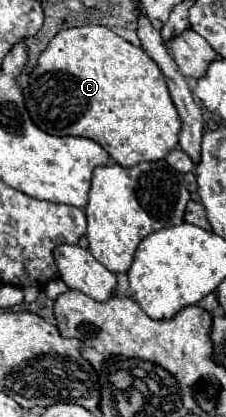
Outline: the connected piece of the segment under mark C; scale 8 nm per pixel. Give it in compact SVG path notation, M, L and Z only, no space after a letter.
M107 26L59 30L41 52L35 70L29 74L29 90L23 90L23 94L25 108L35 126L53 136L83 136L95 140L119 166L129 168L137 162L161 160L177 146L181 120L169 96L165 76L145 50L119 38Z

